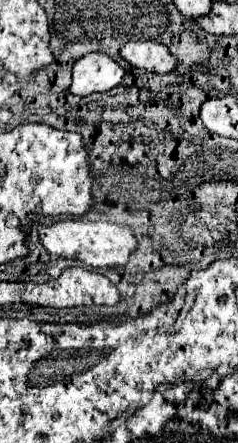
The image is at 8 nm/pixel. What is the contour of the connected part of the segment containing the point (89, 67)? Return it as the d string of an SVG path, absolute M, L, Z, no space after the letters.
M88 53L74 63L72 71L72 95L104 93L116 87L124 77L124 69L104 53Z

